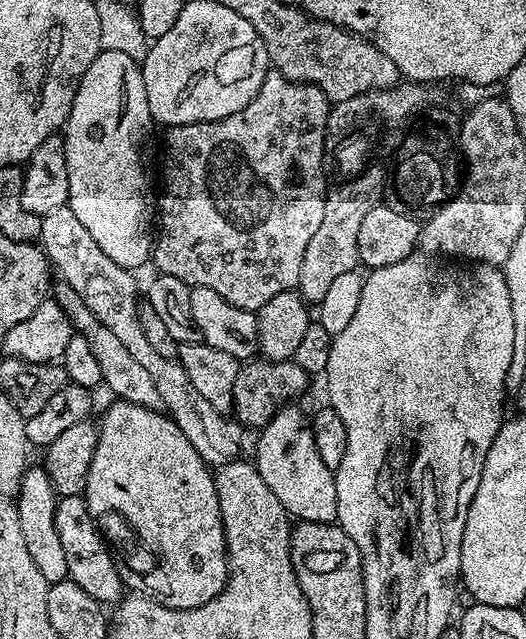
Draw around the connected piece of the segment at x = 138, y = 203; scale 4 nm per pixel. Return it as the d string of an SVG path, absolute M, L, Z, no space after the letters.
M100 50L99 54L93 60L93 64L89 64L89 68L85 72L83 79L79 81L79 87L77 88L75 99L71 105L71 111L67 117L67 124L61 131L65 168L69 174L67 205L71 207L73 216L77 216L77 220L81 220L81 224L85 224L85 228L89 231L89 236L93 236L93 240L97 240L97 248L101 248L101 252L105 252L105 256L109 256L109 260L113 260L113 264L124 266L126 270L132 272L138 271L138 266L143 266L146 262L148 265L149 259L153 254L153 223L157 218L157 190L156 187L155 190L151 187L151 158L147 155L147 145L151 142L151 126L153 127L153 119L151 117L147 93L145 92L145 80L143 79L143 71L140 63L134 62L129 56L125 56L125 52Z

